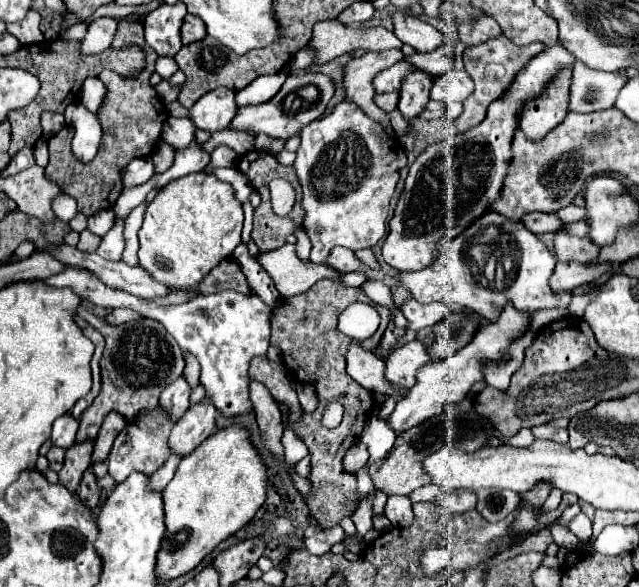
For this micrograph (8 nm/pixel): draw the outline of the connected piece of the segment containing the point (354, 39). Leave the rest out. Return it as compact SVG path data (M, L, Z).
M338 19L320 21L314 25L310 47L314 49L314 63L322 65L340 57L344 53L366 49L366 51L384 51L392 47L402 47L402 41L382 27L376 29L352 29L342 25Z

